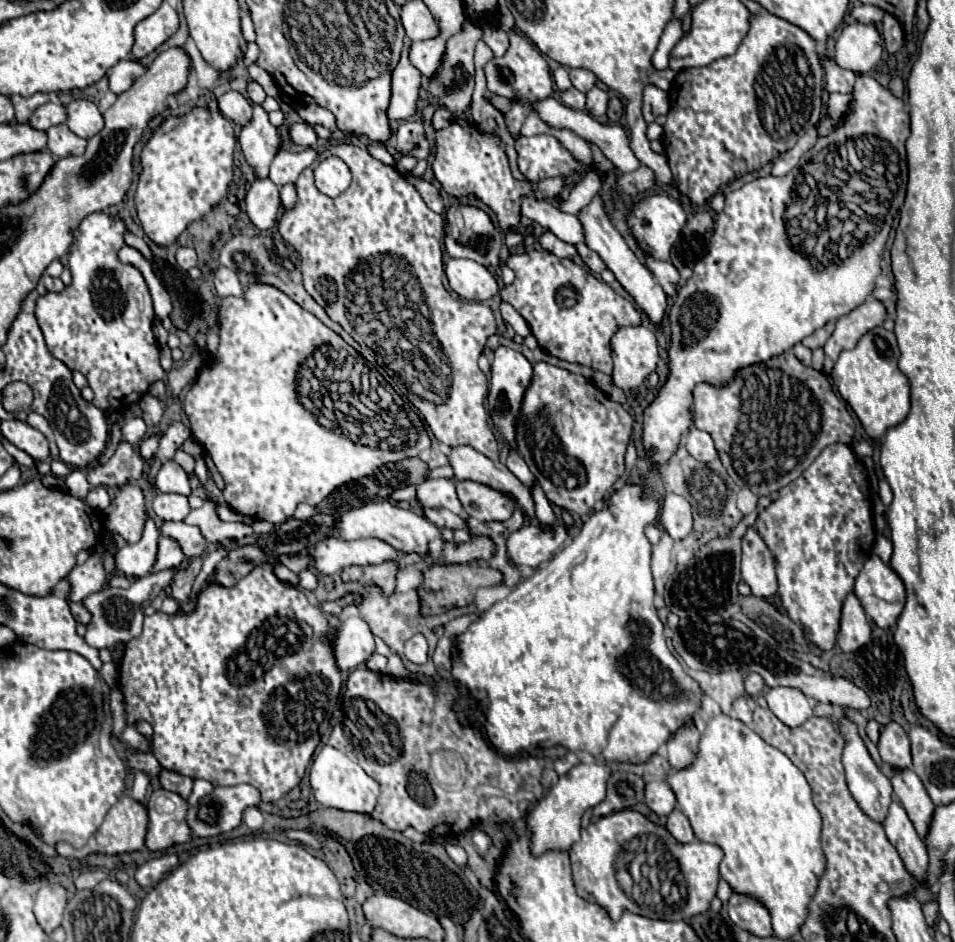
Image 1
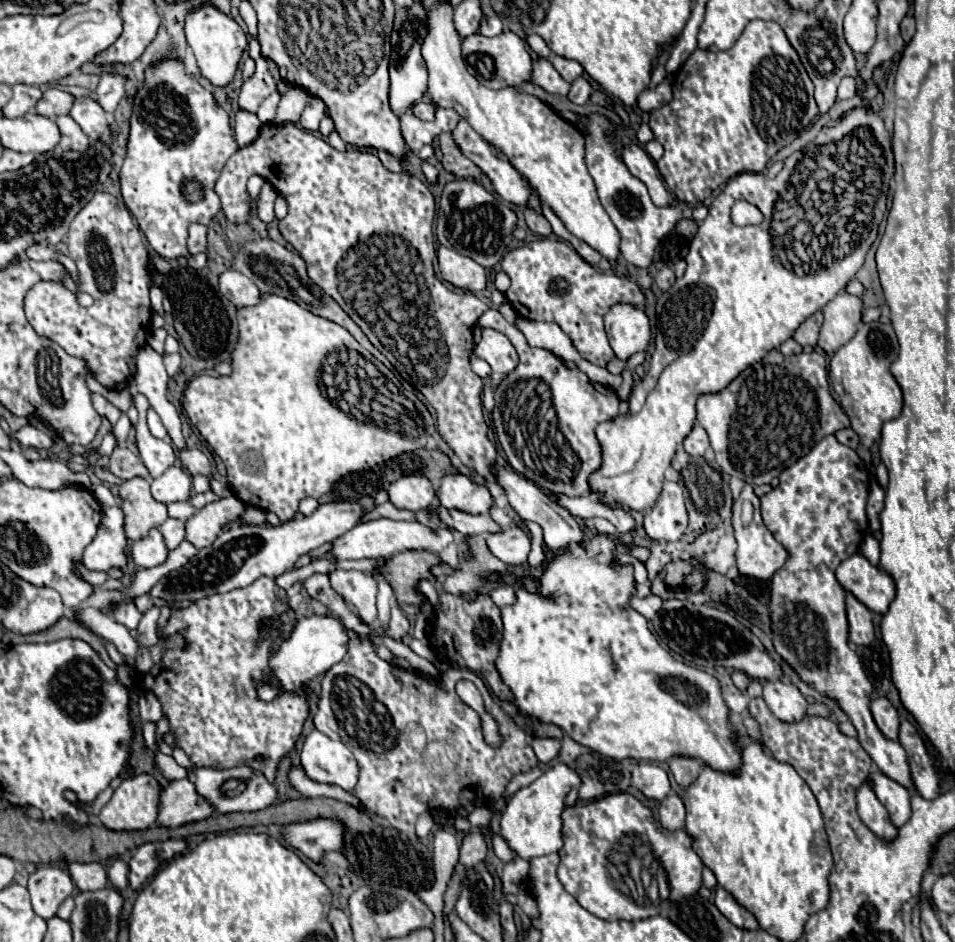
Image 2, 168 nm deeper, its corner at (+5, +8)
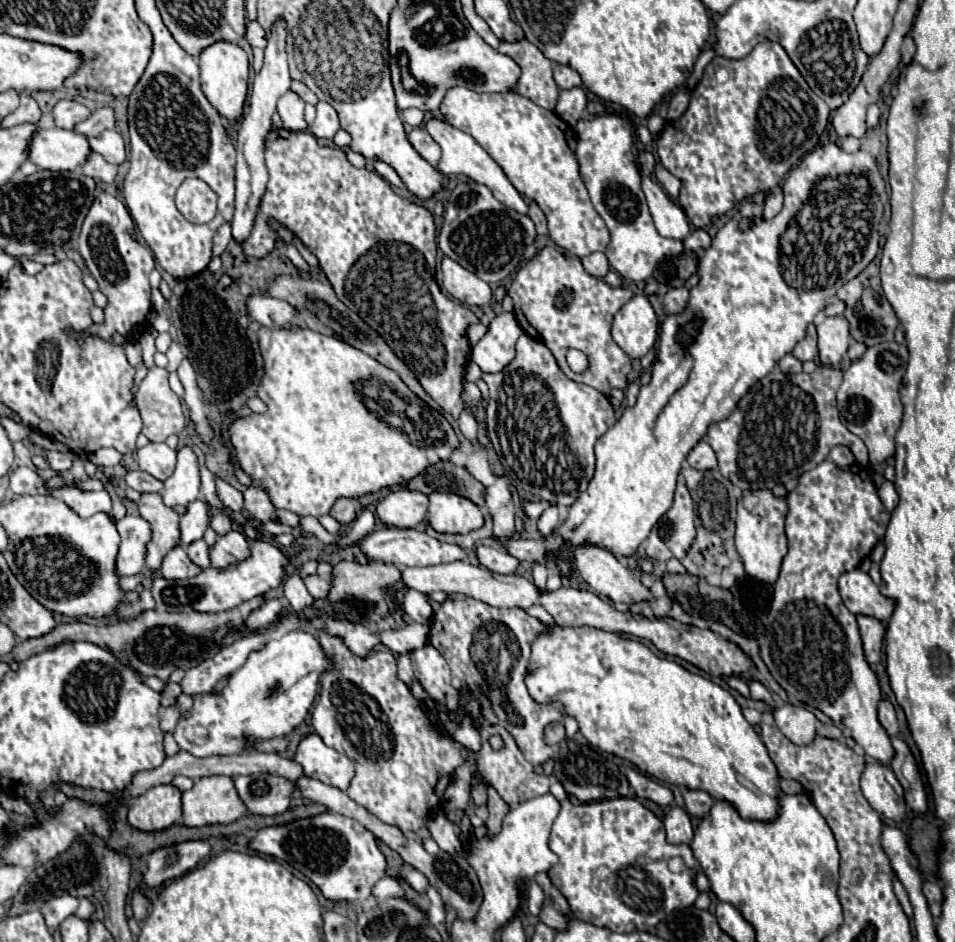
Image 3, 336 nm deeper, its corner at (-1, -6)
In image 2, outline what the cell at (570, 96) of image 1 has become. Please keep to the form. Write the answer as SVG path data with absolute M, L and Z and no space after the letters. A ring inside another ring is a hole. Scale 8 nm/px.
M533 56L531 82L537 84L537 86L541 86L543 90L547 90L551 94L565 96L569 92L569 82L565 82L559 76L559 72L553 68L553 64L549 64L549 60L541 58L541 56Z

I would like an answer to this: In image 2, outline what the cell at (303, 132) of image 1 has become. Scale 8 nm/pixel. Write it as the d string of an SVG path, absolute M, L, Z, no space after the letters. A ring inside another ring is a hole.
M313 96L313 98L309 100L309 104L307 104L307 108L303 110L299 124L301 124L305 130L315 132L315 130L319 128L319 122L321 122L323 116L325 116L325 102L323 102L321 98Z

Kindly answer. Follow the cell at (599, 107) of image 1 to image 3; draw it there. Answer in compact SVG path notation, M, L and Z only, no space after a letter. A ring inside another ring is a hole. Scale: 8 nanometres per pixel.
M571 88L571 90L563 90L555 108L555 114L559 114L559 118L563 118L569 126L575 126L587 106L587 96L583 92L583 88Z

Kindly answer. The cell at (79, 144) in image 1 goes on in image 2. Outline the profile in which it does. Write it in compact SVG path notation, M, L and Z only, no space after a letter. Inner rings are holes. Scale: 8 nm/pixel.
M59 116L57 126L61 130L61 148L63 150L75 150L75 152L87 152L91 142L85 136L85 132L81 132L81 128L75 124L75 120L71 116Z

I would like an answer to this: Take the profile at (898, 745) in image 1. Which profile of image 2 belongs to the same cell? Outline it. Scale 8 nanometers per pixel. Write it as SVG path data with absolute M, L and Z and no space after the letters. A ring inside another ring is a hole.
M875 698L871 702L871 714L879 726L879 730L891 738L897 740L897 732L899 732L899 716L897 710L893 708L893 704L887 698Z

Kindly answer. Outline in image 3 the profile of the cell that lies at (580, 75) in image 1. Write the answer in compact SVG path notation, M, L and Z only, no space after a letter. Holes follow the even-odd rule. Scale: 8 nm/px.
M555 64L553 78L555 78L555 82L561 90L571 90L575 86L581 86L581 76L575 70L571 70L569 66L563 66L563 64Z

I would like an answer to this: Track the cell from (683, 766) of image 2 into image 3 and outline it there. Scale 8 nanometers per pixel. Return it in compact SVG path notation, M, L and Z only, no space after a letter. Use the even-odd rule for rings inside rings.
M681 788L683 792L683 800L685 800L685 808L691 816L695 818L703 818L703 814L707 814L707 810L713 804L713 798L703 792L703 790L691 790L691 788Z

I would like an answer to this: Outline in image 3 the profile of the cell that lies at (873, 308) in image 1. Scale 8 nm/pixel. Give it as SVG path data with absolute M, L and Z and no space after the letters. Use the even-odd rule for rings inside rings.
M825 316L817 324L819 358L825 366L839 366L853 342L849 320L845 316Z

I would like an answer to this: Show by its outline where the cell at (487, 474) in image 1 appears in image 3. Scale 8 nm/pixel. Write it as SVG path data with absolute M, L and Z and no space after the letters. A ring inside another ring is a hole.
M581 544L575 548L575 556L571 558L571 564L575 566L575 570L579 572L579 576L601 596L611 598L615 604L617 602L641 602L651 598L651 592L639 582L639 578L627 570L625 566L621 566L621 562L605 548L595 546L595 544Z

